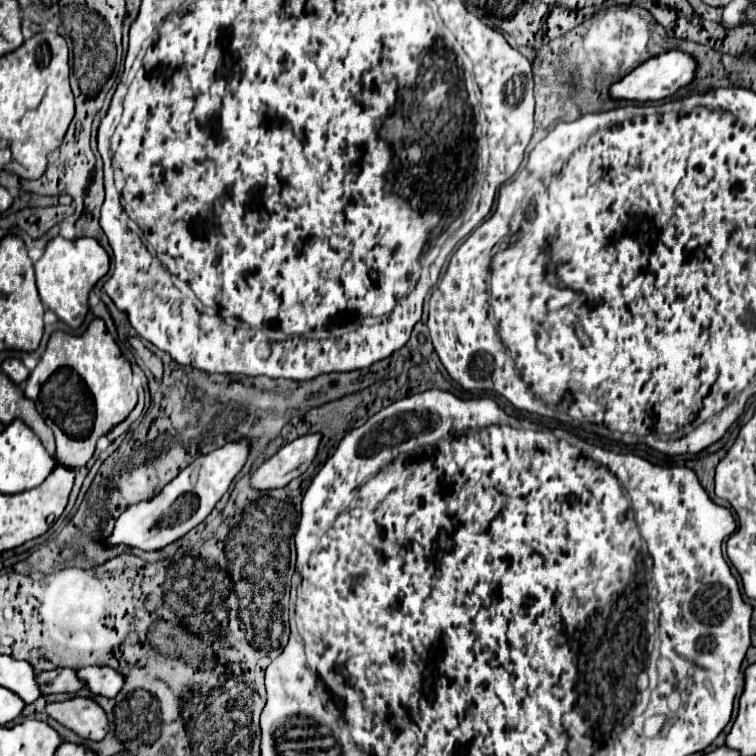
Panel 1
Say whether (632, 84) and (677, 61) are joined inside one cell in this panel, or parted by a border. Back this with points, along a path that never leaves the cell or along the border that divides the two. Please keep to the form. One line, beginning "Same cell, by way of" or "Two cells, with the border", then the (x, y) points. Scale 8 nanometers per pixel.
Same cell, by way of (654, 74)

